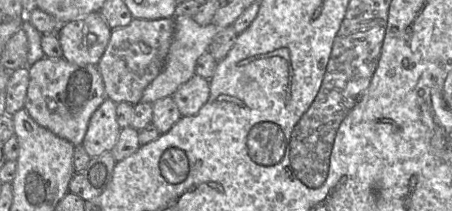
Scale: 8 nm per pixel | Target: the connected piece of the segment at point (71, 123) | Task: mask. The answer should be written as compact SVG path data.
M44 57L29 67L29 85L24 108L39 125L74 146L82 144L90 118L107 98L97 65L77 65L69 63L63 57Z

